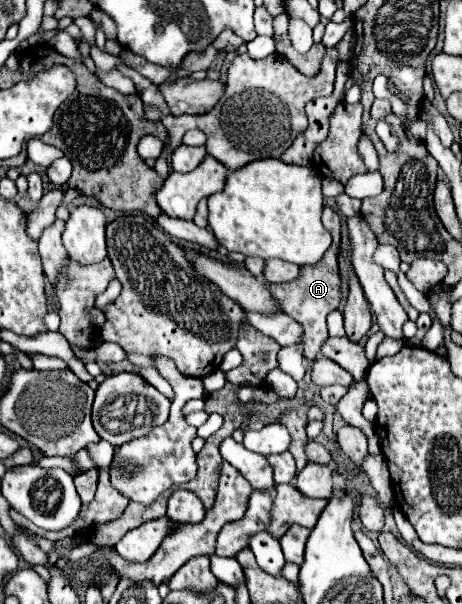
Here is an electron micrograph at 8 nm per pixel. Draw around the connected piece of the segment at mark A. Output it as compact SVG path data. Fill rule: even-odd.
M331 208L323 210L323 224L325 228L331 232L333 236L333 244L331 248L325 252L325 256L321 258L321 262L317 266L303 266L299 270L299 276L293 282L285 282L285 284L271 284L271 294L275 296L279 308L289 314L291 318L299 320L299 324L303 326L303 348L305 348L305 358L307 360L315 360L321 354L321 344L327 340L327 314L339 308L341 302L341 278L339 278L339 244L341 244L341 220L337 216L337 212L333 212Z

